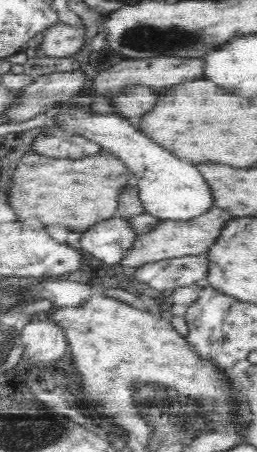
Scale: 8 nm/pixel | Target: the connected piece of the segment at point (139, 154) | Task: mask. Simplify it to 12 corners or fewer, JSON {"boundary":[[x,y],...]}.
{"boundary":[[55,112],[121,156],[147,212],[189,220],[215,206],[199,164],[128,118]]}

